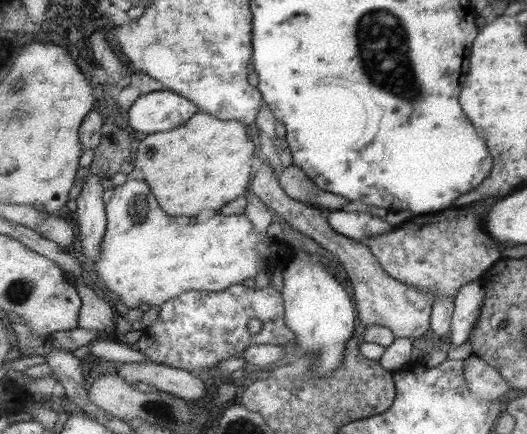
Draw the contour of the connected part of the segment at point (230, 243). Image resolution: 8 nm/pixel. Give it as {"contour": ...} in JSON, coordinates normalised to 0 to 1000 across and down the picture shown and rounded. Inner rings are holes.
{"contour":[[[247,412],[239,415],[239,419],[231,426],[220,429],[214,438],[214,449],[201,468],[201,493],[203,493],[203,528],[199,535],[199,546],[192,558],[192,585],[186,597],[182,597],[182,631],[186,638],[197,647],[201,654],[201,664],[213,671],[218,680],[226,684],[226,694],[233,694],[243,712],[249,707],[264,707],[266,698],[279,698],[285,705],[302,703],[306,705],[311,696],[332,687],[334,682],[345,680],[349,673],[372,671],[372,668],[387,668],[400,673],[419,673],[429,664],[436,664],[446,654],[463,654],[463,647],[474,643],[484,643],[495,622],[501,627],[516,629],[526,620],[533,618],[535,624],[543,622],[543,615],[554,601],[552,569],[545,565],[537,565],[531,555],[526,555],[520,546],[512,546],[505,537],[488,537],[484,532],[484,521],[476,512],[476,505],[471,502],[463,493],[444,495],[444,498],[425,498],[425,495],[410,495],[402,500],[402,505],[395,505],[389,514],[368,514],[368,518],[342,518],[334,505],[328,505],[324,498],[313,491],[307,484],[300,468],[296,468],[298,459],[292,454],[292,445],[285,440],[285,429],[273,415],[258,415]]]}

